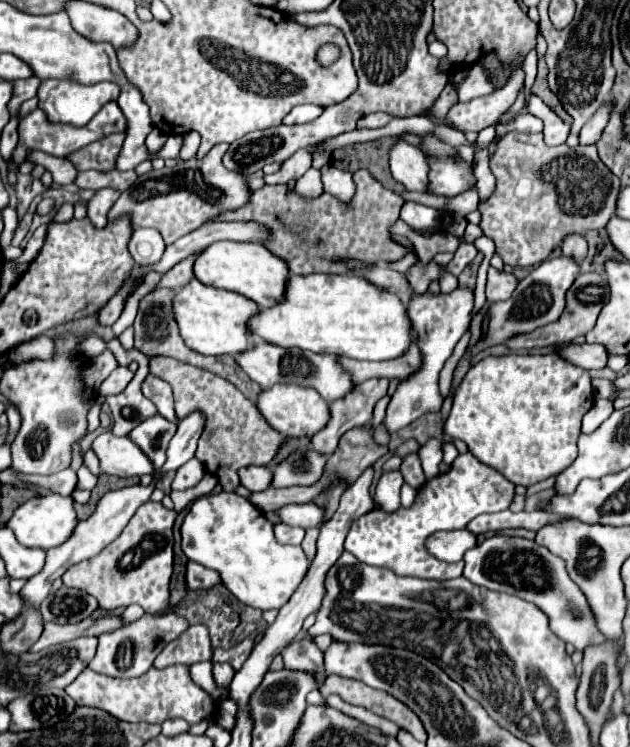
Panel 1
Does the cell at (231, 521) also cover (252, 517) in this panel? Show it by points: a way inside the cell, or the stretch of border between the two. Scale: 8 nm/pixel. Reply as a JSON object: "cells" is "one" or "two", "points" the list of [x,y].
{"cells":"one","points":[[241,521]]}

